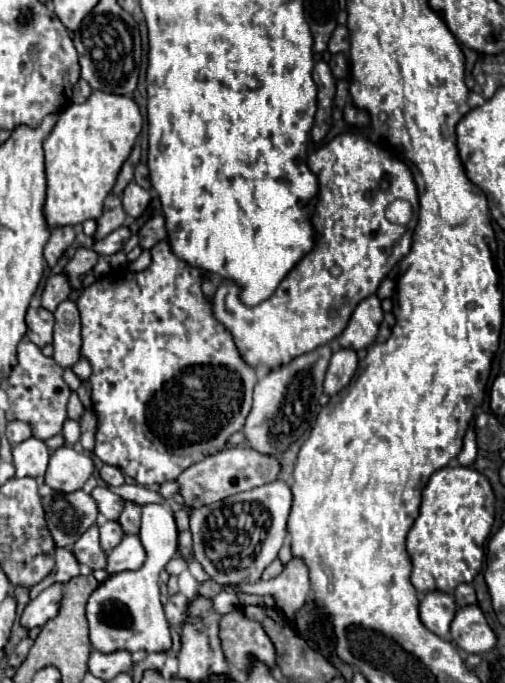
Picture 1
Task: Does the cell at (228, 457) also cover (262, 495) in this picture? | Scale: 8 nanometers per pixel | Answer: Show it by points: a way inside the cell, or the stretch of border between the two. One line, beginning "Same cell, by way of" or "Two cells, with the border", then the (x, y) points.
Two cells, with the border (181, 502), (192, 507), (206, 506), (207, 504), (224, 500), (229, 496), (233, 496), (233, 494), (246, 492), (257, 486), (273, 482)

